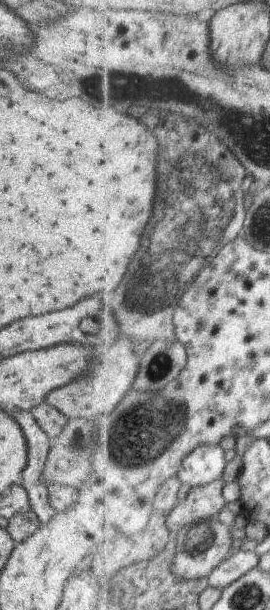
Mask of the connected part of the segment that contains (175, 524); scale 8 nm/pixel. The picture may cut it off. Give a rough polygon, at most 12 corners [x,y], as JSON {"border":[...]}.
{"border":[[223,480],[190,487],[167,516],[176,537],[185,525],[226,509]]}

